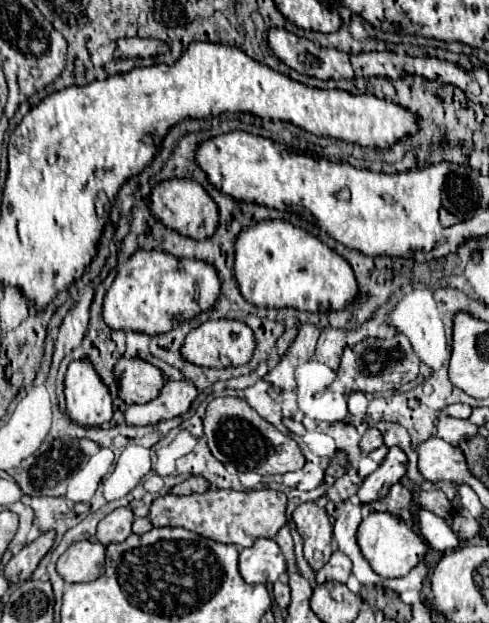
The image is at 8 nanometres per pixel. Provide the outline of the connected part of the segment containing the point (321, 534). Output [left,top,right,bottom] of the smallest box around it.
[292,502,332,570]

